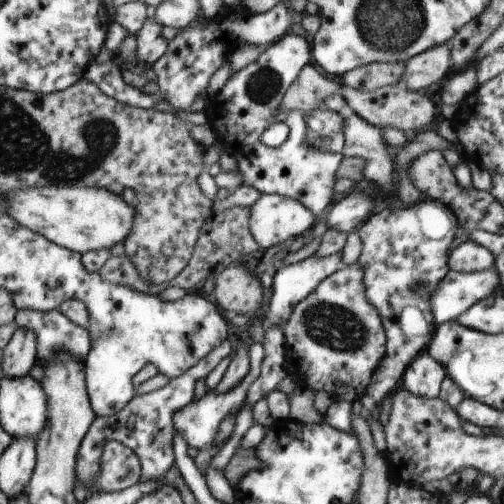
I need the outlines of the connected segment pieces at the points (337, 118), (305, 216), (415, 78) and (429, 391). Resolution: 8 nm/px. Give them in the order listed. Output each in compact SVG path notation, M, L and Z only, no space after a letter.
M319 108L303 114L305 121L305 142L311 148L339 154L344 145L343 118L338 112Z
M262 194L249 206L249 230L260 250L299 237L311 222L313 214L301 202L287 196Z
M441 44L428 48L411 58L405 64L405 70L399 83L407 89L416 91L427 86L439 85L452 71L451 44Z
M421 352L405 369L400 387L418 397L432 399L438 396L440 384L446 374L442 365L426 352Z

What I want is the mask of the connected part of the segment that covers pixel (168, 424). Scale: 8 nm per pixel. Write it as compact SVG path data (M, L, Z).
M225 340L219 346L215 346L205 358L201 358L197 364L193 364L187 372L170 379L167 385L142 395L134 394L123 409L111 416L95 416L80 443L79 453L76 455L76 482L81 482L85 486L85 484L95 480L95 476L101 470L103 444L107 441L120 442L136 453L137 458L140 459L141 482L147 482L147 480L159 481L163 474L174 465L172 448L174 430L171 420L173 412L187 406L191 400L194 400L193 386L195 386L195 380L204 379L219 364L219 360L225 361L232 353L231 342Z

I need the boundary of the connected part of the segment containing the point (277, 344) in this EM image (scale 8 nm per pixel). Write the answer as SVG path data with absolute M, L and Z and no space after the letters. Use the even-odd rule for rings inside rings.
M271 326L263 332L263 360L260 364L260 373L251 386L247 388L243 406L253 406L257 400L265 397L275 388L275 384L286 375L283 362L286 360L284 350L284 334L279 326Z

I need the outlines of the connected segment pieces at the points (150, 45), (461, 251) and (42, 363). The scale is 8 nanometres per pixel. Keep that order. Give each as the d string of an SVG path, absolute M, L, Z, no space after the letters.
M149 16L145 20L143 28L135 34L135 54L146 66L150 66L159 60L167 50L167 40L161 36L162 28L161 24L157 24L157 20Z
M464 238L449 252L449 270L460 273L487 270L494 266L491 252L473 240Z
M21 308L15 313L14 322L19 328L27 328L36 335L36 364L42 369L53 360L55 354L65 352L69 354L73 360L85 359L88 354L91 342L88 337L86 327L77 326L75 323L69 322L61 312L57 309L41 312L41 310L31 310L31 308Z

